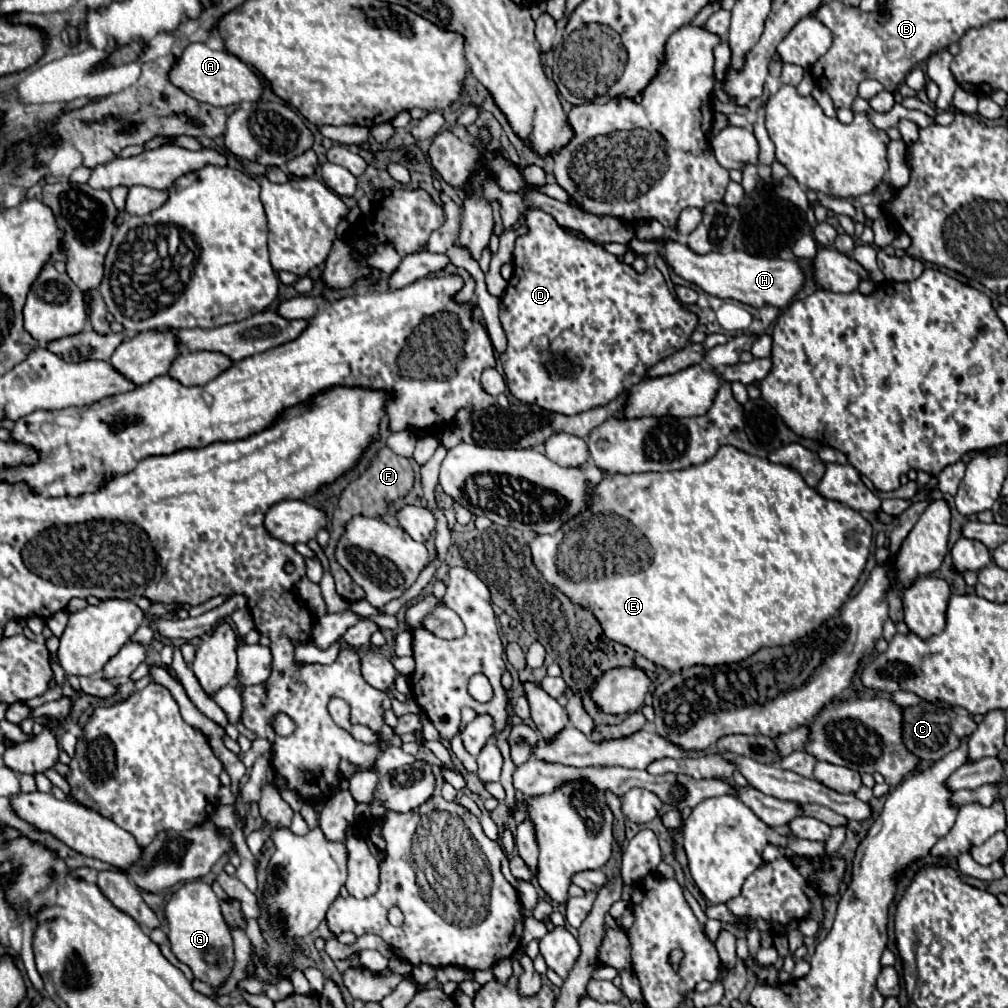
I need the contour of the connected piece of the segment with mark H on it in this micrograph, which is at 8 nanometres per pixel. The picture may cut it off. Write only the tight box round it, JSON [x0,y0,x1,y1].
[666,242,806,308]

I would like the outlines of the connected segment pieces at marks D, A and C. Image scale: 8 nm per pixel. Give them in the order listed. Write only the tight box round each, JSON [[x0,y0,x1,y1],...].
[[500,206,696,414],[168,32,262,106],[902,702,976,764]]

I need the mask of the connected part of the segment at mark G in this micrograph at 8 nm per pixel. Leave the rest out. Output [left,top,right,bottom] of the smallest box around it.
[164,880,234,986]

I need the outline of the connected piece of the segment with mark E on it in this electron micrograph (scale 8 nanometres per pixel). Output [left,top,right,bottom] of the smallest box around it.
[528,446,872,672]

